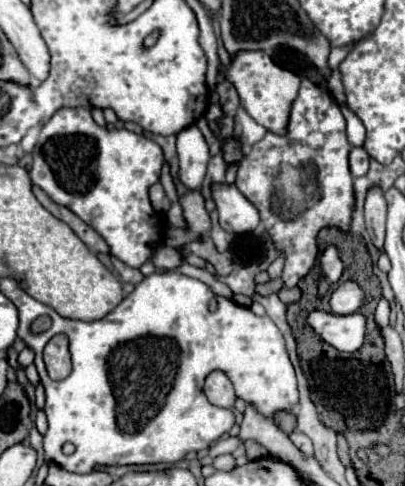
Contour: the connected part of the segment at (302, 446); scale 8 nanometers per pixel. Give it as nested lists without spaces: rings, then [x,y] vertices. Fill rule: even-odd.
[[[294,431],[292,433],[292,443],[306,455],[306,457],[312,457],[314,455],[314,447],[312,447],[312,441],[306,437],[306,435],[302,435],[302,433],[298,433],[298,431]]]

